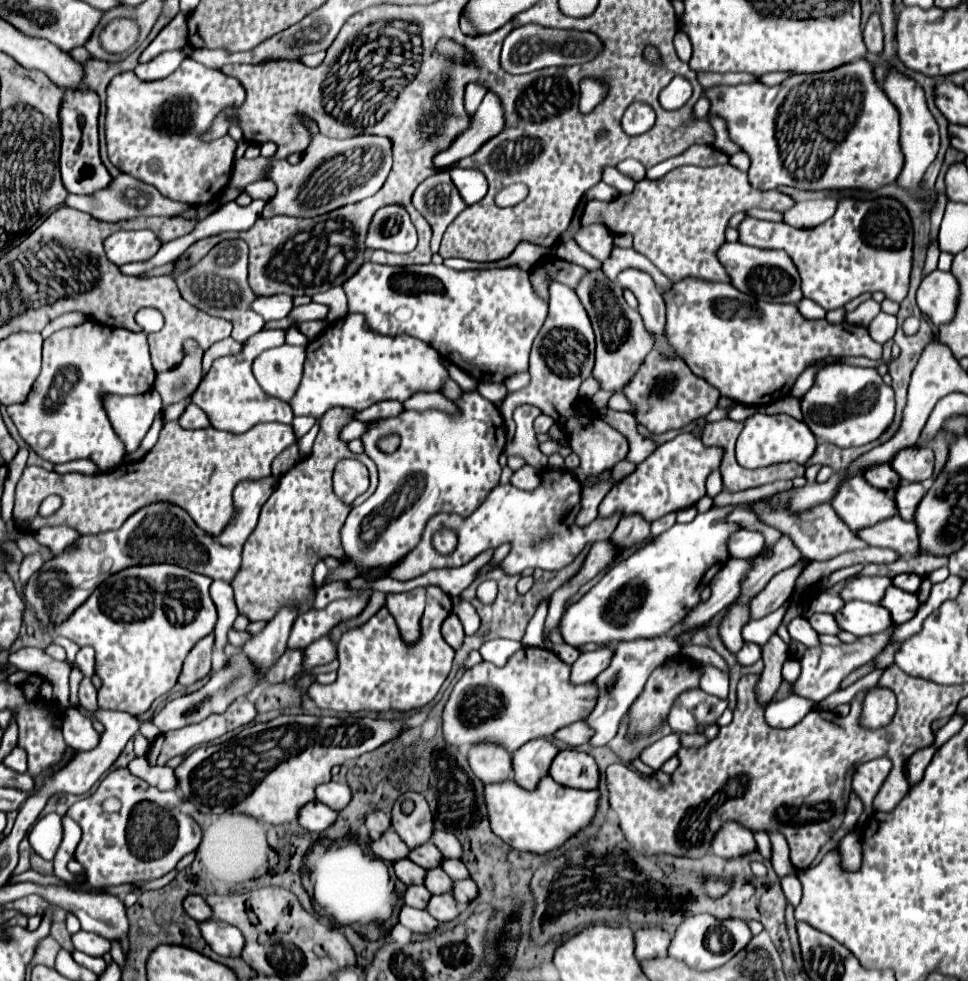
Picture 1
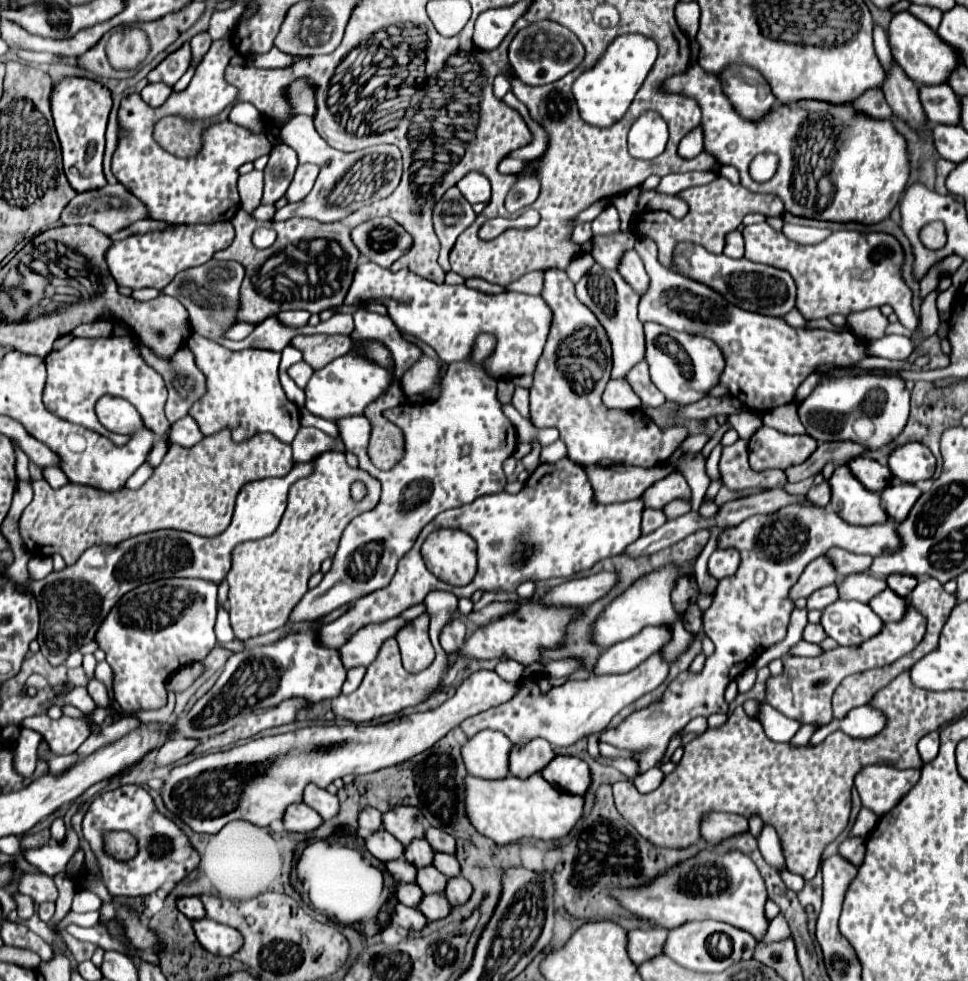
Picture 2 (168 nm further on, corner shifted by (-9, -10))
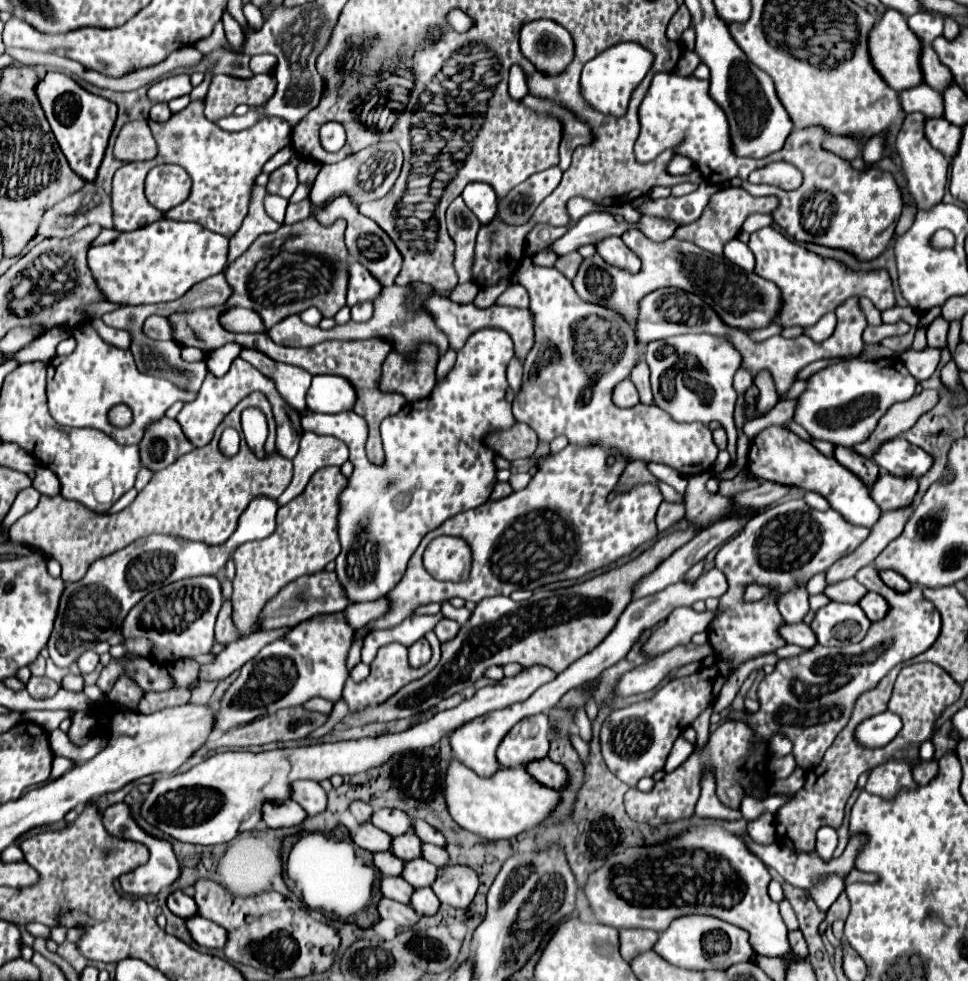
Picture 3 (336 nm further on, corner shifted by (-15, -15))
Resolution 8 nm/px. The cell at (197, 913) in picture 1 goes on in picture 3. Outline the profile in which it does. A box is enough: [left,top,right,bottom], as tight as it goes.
[166,891,196,919]

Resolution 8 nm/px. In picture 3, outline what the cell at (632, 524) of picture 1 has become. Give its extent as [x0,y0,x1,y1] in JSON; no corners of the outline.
[656,501,686,531]

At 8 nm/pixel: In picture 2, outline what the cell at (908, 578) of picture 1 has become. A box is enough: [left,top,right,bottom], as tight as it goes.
[888,574,916,598]

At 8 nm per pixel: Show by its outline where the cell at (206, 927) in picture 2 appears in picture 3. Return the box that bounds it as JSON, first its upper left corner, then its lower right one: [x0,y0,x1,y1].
[186,915,226,949]

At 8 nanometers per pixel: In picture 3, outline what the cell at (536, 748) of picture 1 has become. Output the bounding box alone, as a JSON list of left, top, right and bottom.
[496,715,548,767]

